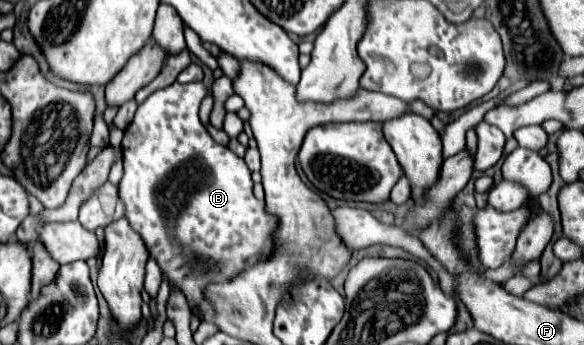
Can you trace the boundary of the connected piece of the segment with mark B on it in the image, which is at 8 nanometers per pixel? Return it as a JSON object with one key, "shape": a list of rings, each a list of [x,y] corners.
{"shape":[[[173,82],[171,86],[163,88],[163,90],[157,90],[153,92],[135,112],[135,118],[133,122],[127,126],[125,130],[125,136],[123,136],[123,178],[121,178],[121,184],[119,184],[119,196],[125,204],[125,218],[129,220],[129,224],[133,226],[133,230],[137,230],[145,244],[147,244],[147,250],[151,252],[151,256],[157,260],[157,264],[161,266],[163,274],[169,278],[171,284],[177,284],[181,288],[181,292],[187,296],[187,302],[189,302],[189,308],[193,310],[195,304],[199,302],[199,298],[203,296],[201,294],[201,288],[209,282],[227,282],[235,276],[239,276],[247,266],[263,260],[269,252],[271,252],[271,230],[275,228],[275,218],[269,216],[265,212],[265,202],[259,202],[255,196],[253,196],[253,182],[251,182],[251,172],[245,164],[243,158],[239,158],[237,154],[233,154],[227,146],[221,146],[217,144],[211,134],[207,132],[207,128],[201,124],[199,120],[199,106],[203,102],[203,98],[207,96],[207,86],[203,82],[191,82],[191,84],[179,84],[179,82]]]}

